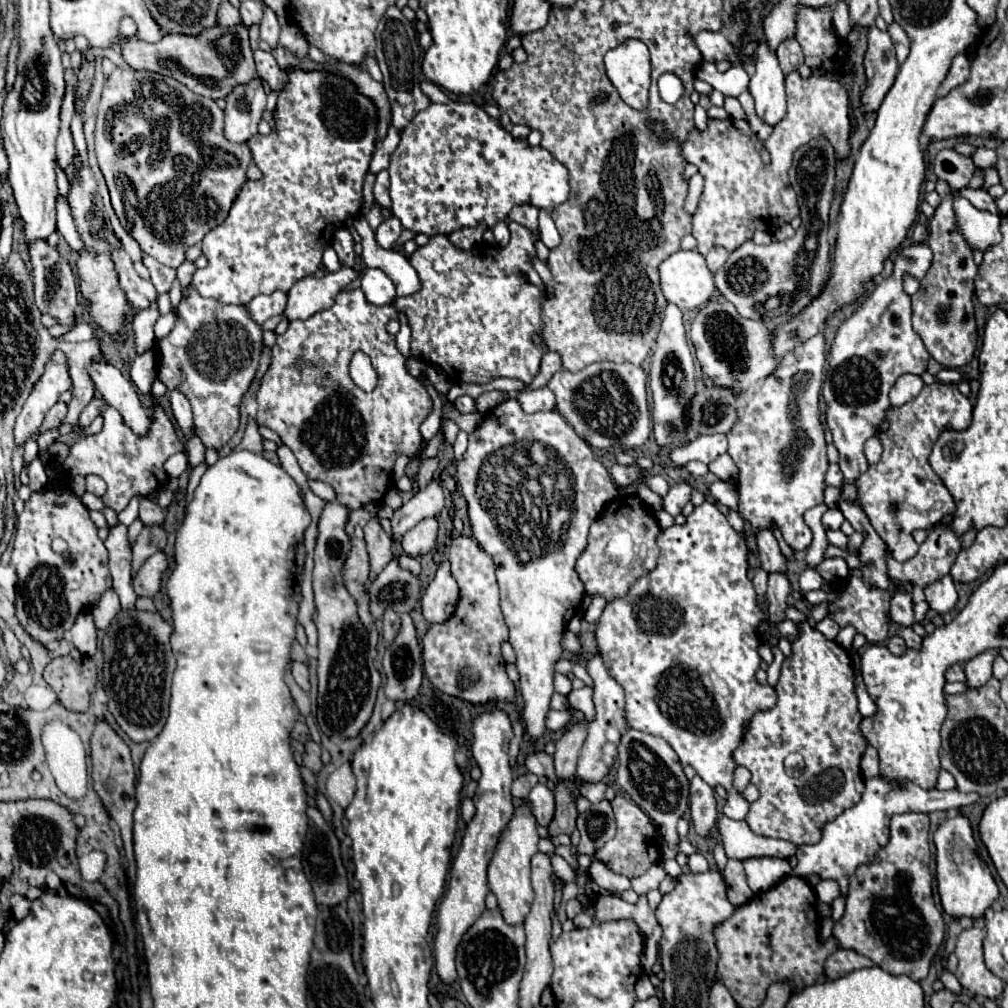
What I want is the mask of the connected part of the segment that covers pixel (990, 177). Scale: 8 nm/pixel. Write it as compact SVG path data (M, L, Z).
M988 167L988 169L984 169L984 183L982 183L982 189L988 191L990 187L994 187L994 185L998 185L998 183L1000 183L1000 177L998 177L996 167Z

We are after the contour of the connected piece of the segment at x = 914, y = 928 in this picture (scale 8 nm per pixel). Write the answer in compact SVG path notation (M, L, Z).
M926 813L894 815L888 845L870 863L854 871L846 911L834 925L834 937L840 947L870 957L890 975L908 975L916 981L928 975L930 963L944 939L944 919L932 897L928 833L930 821Z

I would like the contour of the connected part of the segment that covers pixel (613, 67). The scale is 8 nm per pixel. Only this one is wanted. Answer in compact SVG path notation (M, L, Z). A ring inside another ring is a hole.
M628 39L616 49L608 51L604 57L608 79L614 83L614 87L620 91L620 97L634 109L644 111L648 105L648 87L650 87L650 51L648 47L638 39Z

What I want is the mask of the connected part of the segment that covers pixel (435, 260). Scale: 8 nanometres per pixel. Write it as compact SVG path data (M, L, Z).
M508 223L508 229L510 229L510 243L506 247L498 247L498 245L486 245L486 243L480 243L476 245L472 251L456 251L456 247L452 247L452 243L448 243L448 237L446 235L434 235L430 237L430 243L424 245L424 247L418 247L418 251L414 251L410 255L410 265L418 271L418 277L422 281L422 289L414 295L408 295L408 297L398 297L394 301L396 309L402 311L408 319L408 325L412 329L412 355L422 361L422 363L428 363L428 365L436 365L440 367L448 379L452 383L476 383L476 385L484 385L496 377L514 377L514 379L520 379L524 383L530 383L538 371L540 371L540 359L544 353L548 353L548 345L546 343L540 343L536 345L532 341L534 335L542 335L544 331L544 321L542 321L542 295L544 295L544 283L540 279L540 275L536 273L536 269L532 267L532 259L536 257L536 239L532 239L532 231L528 231L526 227L520 227L520 223Z

